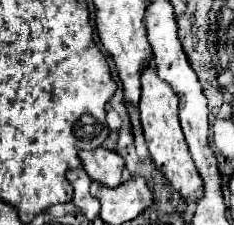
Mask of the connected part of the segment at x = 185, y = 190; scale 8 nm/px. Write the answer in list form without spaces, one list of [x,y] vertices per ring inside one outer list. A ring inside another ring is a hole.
[[[149,65],[141,73],[141,123],[143,123],[143,135],[147,149],[151,153],[151,159],[157,167],[157,171],[169,181],[169,185],[183,197],[183,199],[201,199],[201,177],[193,165],[193,159],[189,157],[189,149],[185,145],[185,137],[181,133],[179,115],[177,115],[177,95],[167,85],[167,81],[161,81],[157,77],[157,71],[153,65]]]

